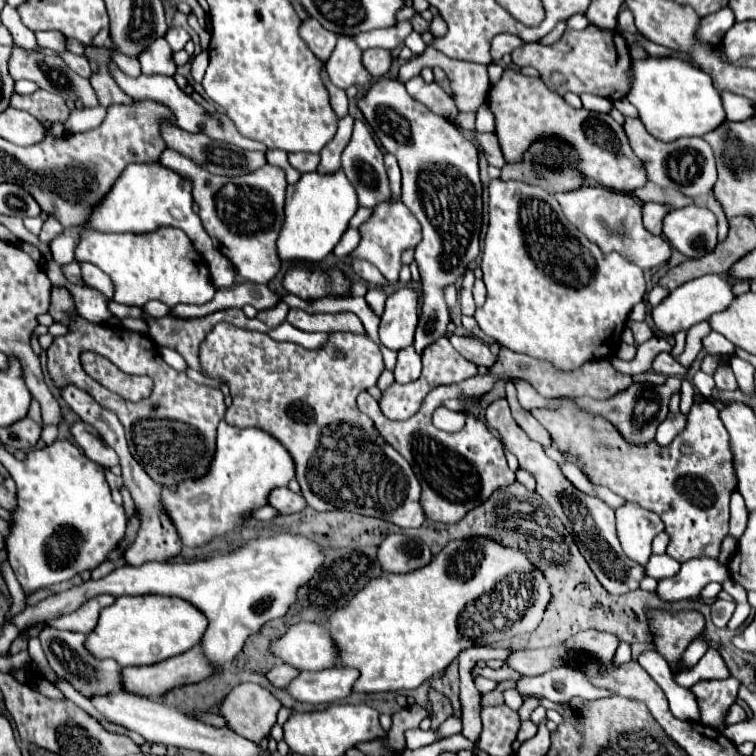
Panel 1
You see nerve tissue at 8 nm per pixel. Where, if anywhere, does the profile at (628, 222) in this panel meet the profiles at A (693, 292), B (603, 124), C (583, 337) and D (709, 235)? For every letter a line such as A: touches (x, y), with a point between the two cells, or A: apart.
A: apart
B: touches (610, 188)
C: touches (593, 240)
D: touches (667, 240)

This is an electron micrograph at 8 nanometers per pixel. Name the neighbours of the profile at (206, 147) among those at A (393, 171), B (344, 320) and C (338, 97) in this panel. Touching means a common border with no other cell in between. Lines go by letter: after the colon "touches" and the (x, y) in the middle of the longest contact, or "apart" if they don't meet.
A: apart
B: apart
C: apart

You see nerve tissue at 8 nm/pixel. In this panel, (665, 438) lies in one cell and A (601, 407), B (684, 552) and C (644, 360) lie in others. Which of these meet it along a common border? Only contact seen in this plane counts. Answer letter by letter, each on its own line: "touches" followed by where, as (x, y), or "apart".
A: touches (658, 427)
B: touches (673, 438)
C: apart

